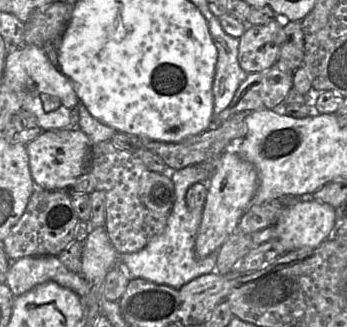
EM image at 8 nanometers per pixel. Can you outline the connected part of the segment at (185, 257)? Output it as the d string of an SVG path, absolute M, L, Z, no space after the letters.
M209 159L179 170L173 170L171 179L175 187L175 200L165 228L141 250L134 253L119 253L117 266L120 263L124 264L132 278L142 278L175 289L181 288L201 275L210 274L214 271L219 249L203 259L197 258L195 242L202 220L203 208L189 208L185 196L189 187L194 183L201 182L206 185L216 166L217 159Z

